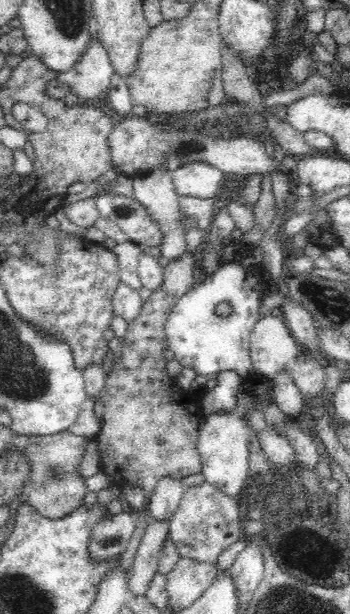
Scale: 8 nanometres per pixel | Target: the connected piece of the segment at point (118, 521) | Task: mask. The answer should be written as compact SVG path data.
M123 510L96 522L88 543L91 558L102 559L123 553L136 529L136 521L136 515Z

